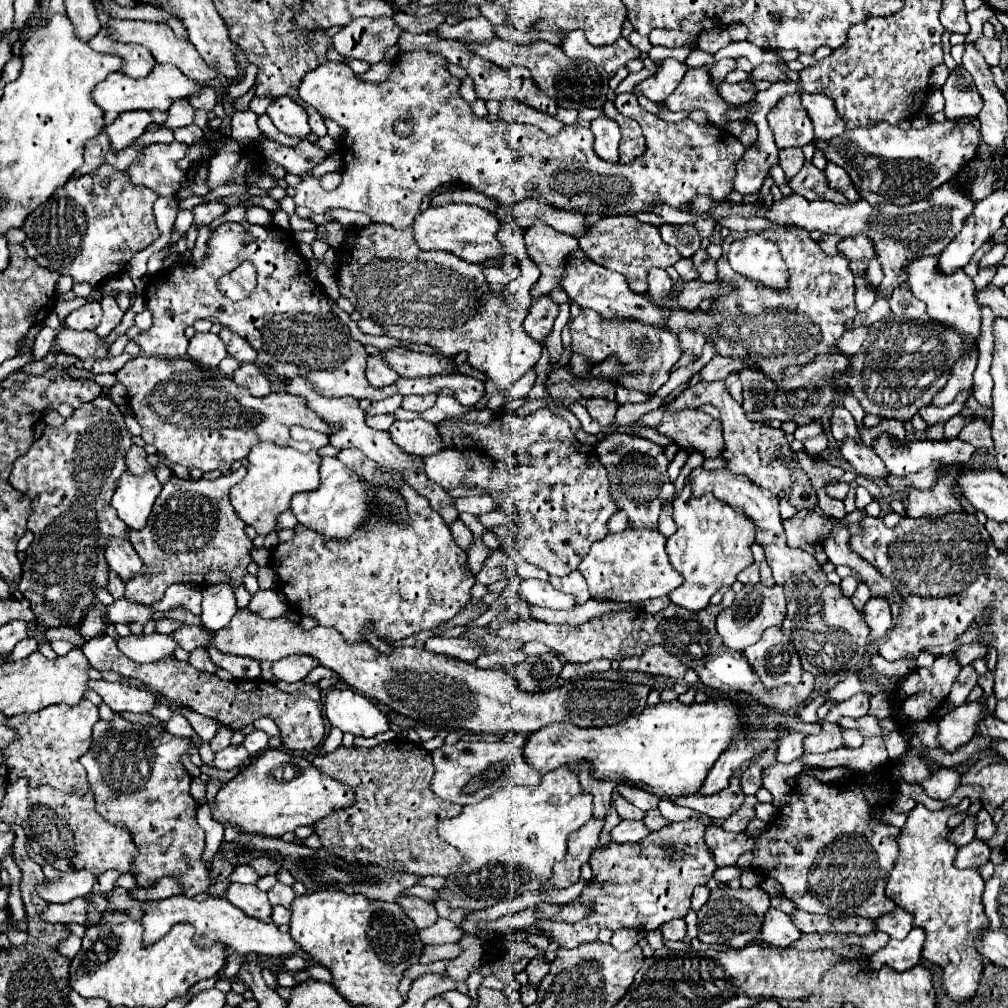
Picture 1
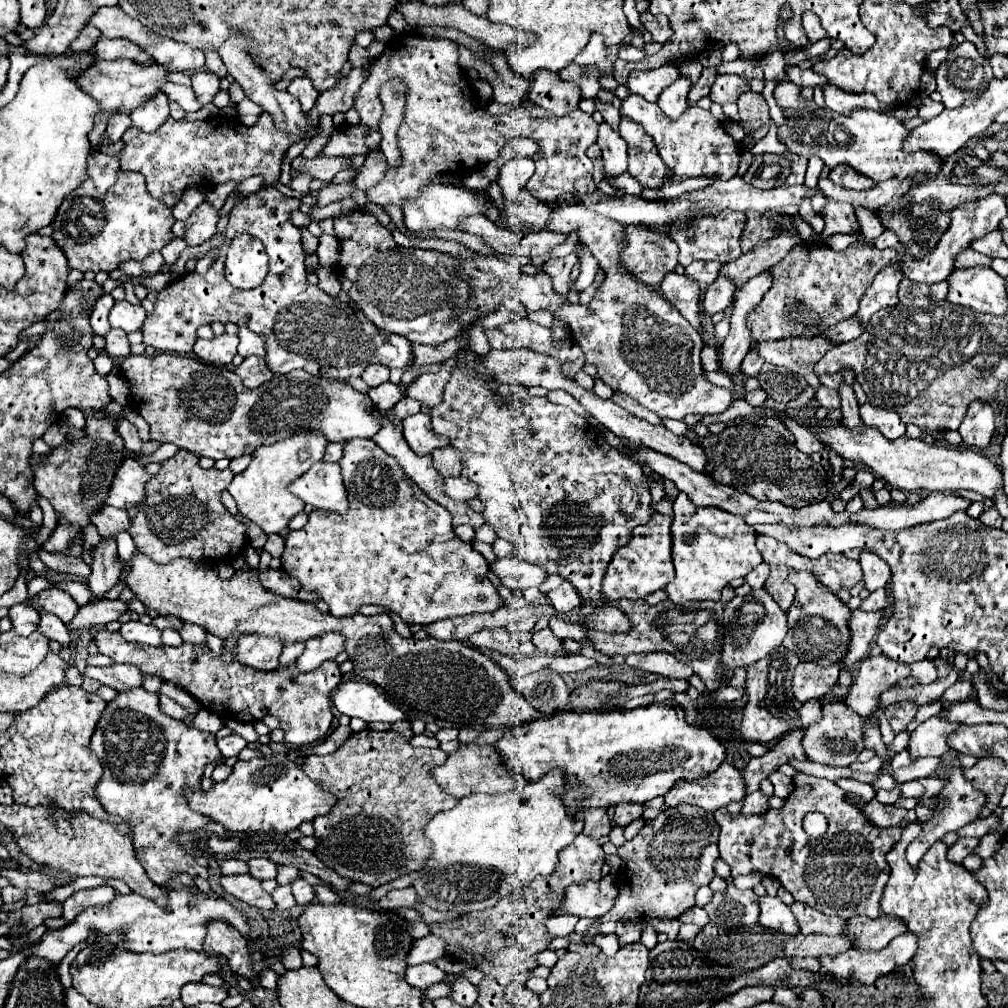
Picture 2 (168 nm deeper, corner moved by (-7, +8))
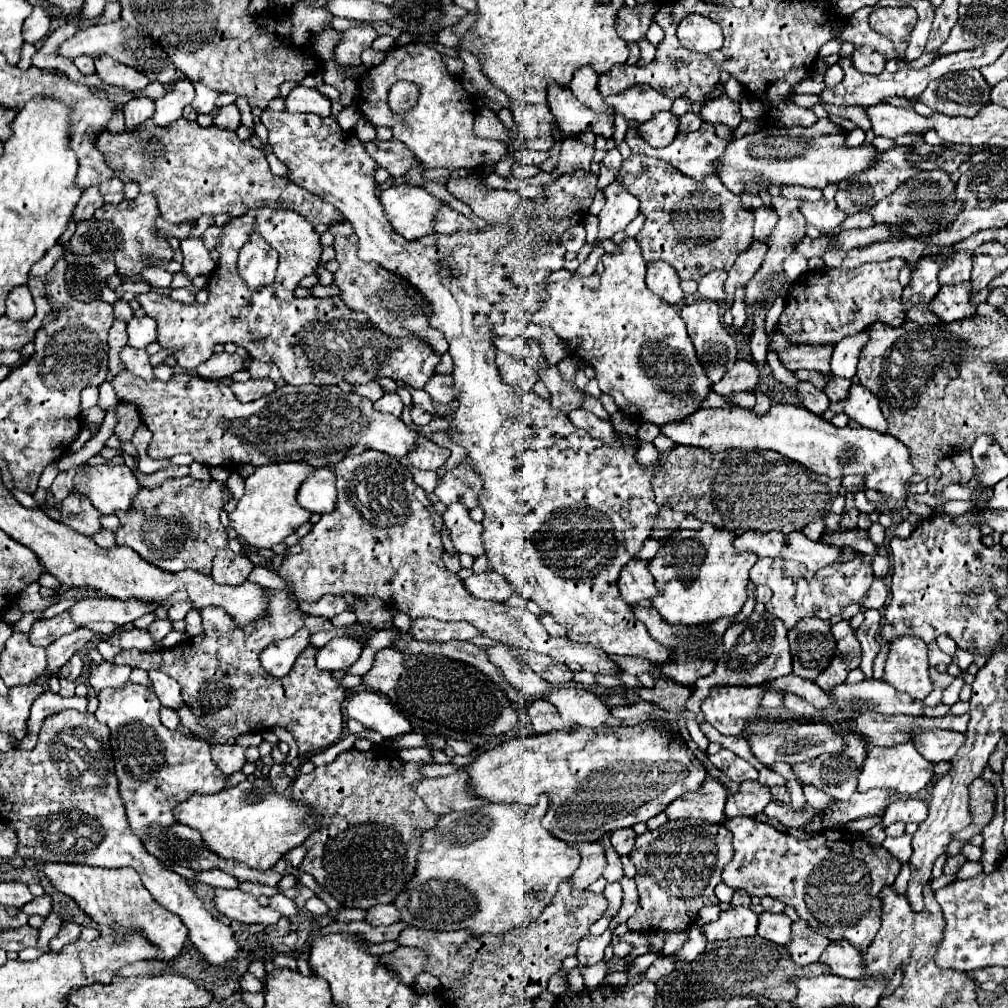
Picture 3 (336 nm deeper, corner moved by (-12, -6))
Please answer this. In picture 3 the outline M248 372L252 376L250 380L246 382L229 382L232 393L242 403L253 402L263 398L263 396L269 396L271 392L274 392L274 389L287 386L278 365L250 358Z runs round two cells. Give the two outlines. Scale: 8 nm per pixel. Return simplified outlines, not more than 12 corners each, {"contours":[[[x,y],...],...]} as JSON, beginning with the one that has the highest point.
{"contours":[[[250,358],[253,379],[269,379],[276,389],[287,386],[278,365]],[[269,379],[230,381],[230,389],[242,403],[274,392]]]}

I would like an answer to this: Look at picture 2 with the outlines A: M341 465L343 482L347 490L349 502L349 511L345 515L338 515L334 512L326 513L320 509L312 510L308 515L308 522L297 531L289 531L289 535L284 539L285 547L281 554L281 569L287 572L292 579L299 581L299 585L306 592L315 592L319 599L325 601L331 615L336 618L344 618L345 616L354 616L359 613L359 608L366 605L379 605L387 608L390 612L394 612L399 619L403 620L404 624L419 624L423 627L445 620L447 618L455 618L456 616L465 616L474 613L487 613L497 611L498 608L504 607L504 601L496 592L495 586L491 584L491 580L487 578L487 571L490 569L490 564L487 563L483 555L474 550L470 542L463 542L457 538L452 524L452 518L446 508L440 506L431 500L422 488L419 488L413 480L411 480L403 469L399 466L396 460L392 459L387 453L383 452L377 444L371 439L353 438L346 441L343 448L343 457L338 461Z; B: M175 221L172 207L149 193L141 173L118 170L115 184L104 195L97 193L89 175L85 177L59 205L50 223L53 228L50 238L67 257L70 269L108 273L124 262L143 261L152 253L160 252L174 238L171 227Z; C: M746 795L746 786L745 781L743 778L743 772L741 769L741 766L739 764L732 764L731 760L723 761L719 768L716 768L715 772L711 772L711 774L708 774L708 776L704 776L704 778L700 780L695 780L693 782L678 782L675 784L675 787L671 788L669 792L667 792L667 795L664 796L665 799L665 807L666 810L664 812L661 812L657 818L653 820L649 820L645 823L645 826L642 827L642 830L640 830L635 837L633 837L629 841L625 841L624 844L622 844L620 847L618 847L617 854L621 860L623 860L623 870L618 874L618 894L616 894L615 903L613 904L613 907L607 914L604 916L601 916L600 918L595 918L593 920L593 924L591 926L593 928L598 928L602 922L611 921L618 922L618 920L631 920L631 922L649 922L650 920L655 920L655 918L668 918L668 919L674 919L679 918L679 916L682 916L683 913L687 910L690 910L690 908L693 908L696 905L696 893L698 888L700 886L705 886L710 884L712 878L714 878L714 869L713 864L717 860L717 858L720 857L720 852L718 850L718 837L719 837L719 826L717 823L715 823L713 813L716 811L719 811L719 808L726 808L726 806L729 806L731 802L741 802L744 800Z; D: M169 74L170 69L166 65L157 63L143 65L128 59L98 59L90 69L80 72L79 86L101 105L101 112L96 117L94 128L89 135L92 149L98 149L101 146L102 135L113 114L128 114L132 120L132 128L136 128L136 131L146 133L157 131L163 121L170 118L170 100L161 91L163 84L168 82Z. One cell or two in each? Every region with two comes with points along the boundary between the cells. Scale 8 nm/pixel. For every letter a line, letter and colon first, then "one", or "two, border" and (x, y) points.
A: one
B: one
C: two, border (666, 807), (681, 803), (693, 803), (712, 813)
D: two, border (161, 91), (144, 103), (128, 114)

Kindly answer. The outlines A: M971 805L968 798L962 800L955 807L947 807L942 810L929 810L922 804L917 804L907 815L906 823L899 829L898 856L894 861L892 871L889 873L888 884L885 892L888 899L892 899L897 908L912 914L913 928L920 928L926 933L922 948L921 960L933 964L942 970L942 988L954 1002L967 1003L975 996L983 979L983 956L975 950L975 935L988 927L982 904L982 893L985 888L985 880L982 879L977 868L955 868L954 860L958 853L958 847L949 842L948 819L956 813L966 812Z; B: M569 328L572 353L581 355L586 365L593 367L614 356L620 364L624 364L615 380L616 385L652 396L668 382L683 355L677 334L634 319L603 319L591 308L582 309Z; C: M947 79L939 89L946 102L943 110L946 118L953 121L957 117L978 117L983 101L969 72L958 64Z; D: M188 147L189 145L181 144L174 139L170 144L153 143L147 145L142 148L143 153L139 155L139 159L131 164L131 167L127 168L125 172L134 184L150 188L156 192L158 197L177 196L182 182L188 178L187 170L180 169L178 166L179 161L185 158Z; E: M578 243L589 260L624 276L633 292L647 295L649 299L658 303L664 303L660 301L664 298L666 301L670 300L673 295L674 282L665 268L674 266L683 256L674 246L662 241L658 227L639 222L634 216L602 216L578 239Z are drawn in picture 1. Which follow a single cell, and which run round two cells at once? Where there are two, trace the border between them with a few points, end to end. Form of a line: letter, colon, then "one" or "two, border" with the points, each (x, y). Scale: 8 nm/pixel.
A: one
B: one
C: one
D: one
E: two, border (664, 269), (654, 267), (648, 273), (647, 294)

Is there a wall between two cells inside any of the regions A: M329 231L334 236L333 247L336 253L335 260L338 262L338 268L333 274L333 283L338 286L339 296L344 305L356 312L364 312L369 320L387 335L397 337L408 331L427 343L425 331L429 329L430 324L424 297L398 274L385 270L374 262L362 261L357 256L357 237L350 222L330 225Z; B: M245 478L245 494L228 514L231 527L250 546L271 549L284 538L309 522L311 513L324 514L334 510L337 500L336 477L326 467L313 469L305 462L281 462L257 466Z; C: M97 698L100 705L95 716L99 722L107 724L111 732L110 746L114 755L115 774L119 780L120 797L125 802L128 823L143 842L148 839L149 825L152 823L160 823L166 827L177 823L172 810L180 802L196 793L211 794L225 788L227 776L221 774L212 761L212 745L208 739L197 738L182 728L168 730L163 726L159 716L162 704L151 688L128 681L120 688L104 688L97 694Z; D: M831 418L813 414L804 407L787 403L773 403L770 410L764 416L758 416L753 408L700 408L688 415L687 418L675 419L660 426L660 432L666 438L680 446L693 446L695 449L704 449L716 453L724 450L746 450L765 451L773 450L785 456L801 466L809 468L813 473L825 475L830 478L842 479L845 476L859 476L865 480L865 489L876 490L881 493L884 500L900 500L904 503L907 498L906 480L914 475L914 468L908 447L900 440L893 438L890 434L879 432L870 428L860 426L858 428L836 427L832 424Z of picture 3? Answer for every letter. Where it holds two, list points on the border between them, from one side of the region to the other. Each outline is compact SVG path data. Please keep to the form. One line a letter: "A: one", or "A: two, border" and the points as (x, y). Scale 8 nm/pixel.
A: one
B: two, border (313, 469), (303, 480), (295, 496), (297, 503), (310, 513)
C: one
D: one

